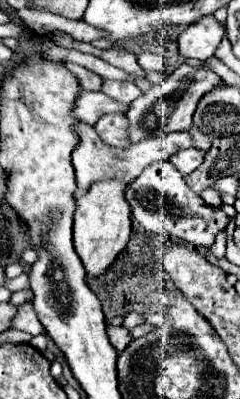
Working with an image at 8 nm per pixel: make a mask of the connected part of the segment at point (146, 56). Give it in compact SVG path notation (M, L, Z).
M145 51L145 53L141 53L139 57L137 57L137 61L139 61L139 65L145 69L145 71L159 71L159 73L165 73L165 69L167 69L167 65L165 65L165 61L163 61L163 57L161 55L157 55L157 53L151 53L151 51Z

